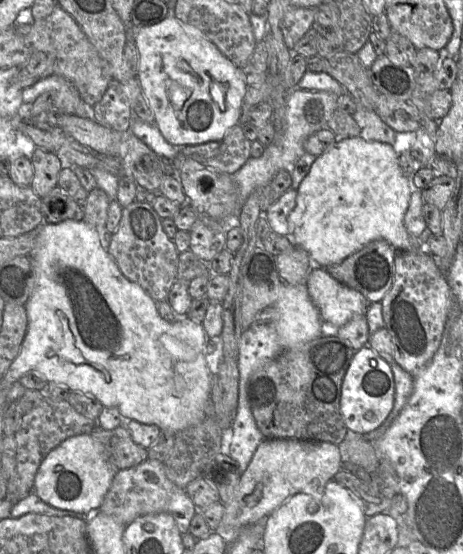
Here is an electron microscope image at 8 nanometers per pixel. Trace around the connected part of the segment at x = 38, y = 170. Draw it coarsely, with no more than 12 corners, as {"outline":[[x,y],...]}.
{"outline":[[35,148],[30,158],[31,187],[39,198],[58,181],[62,162],[56,154]]}

